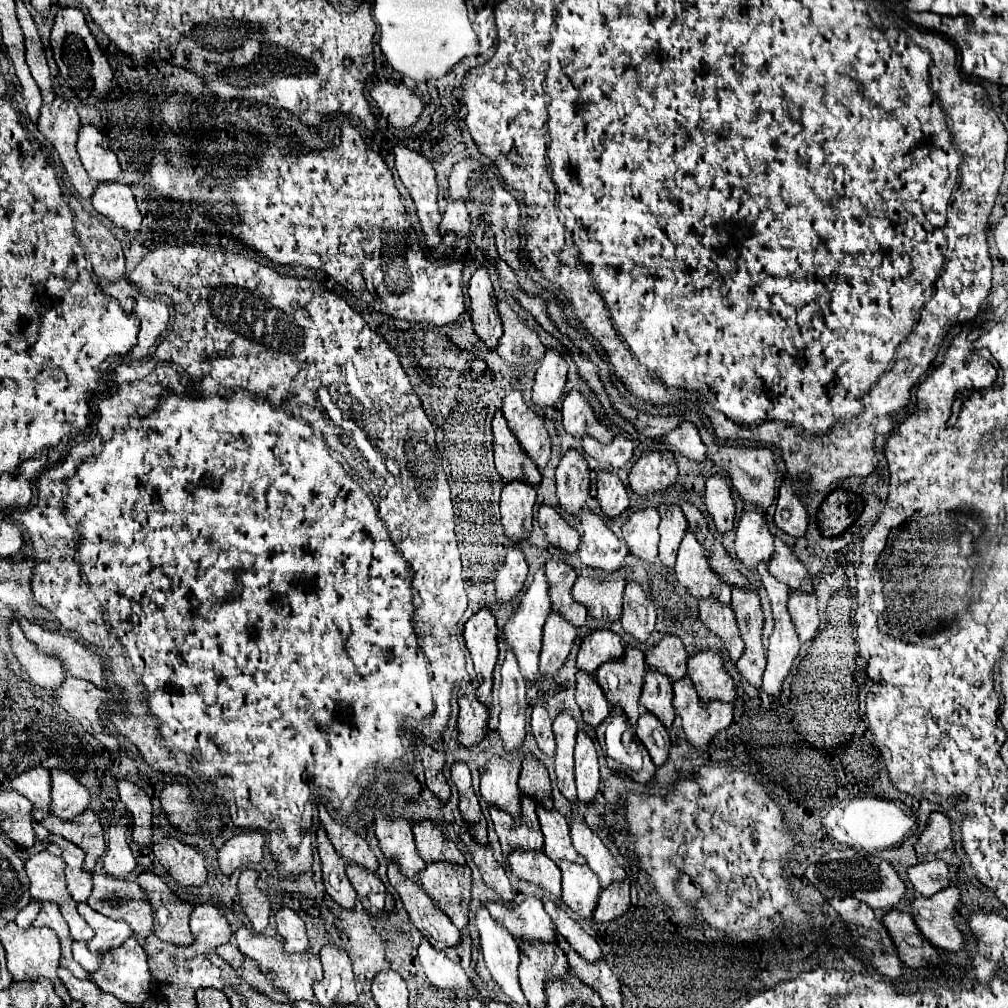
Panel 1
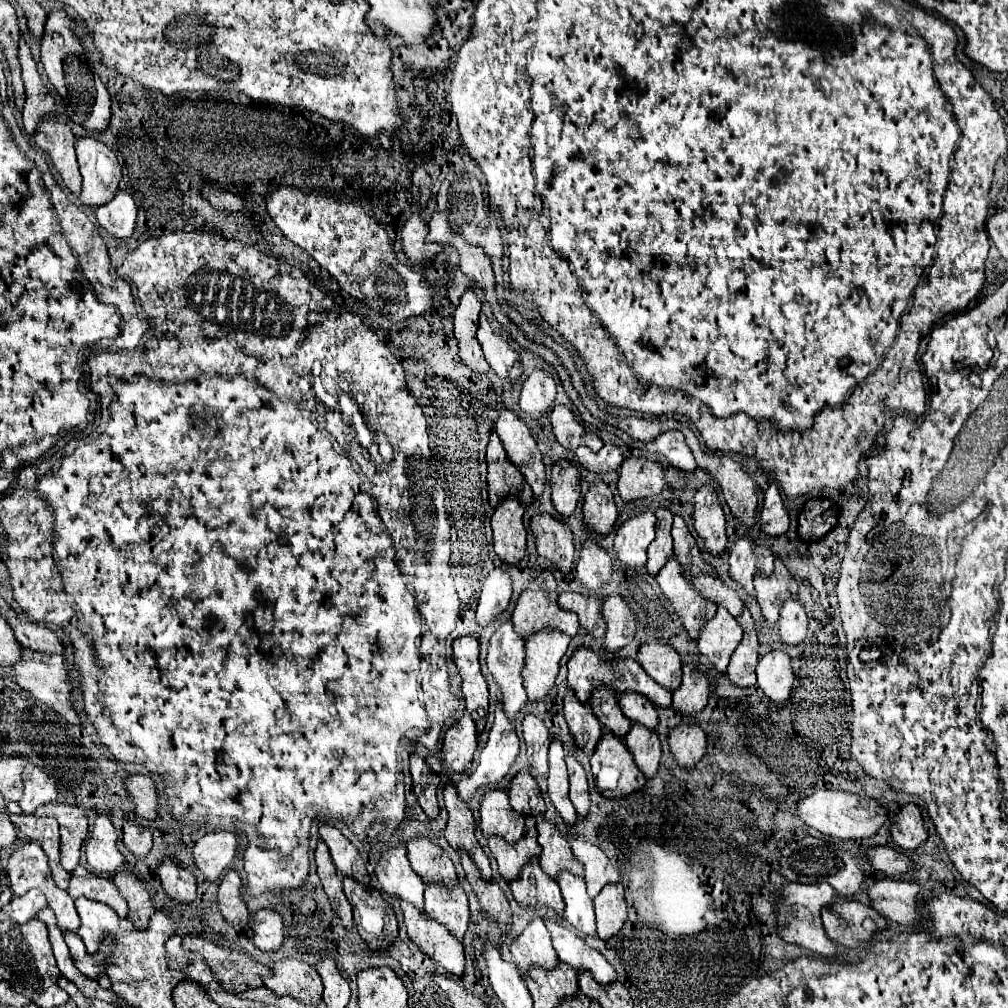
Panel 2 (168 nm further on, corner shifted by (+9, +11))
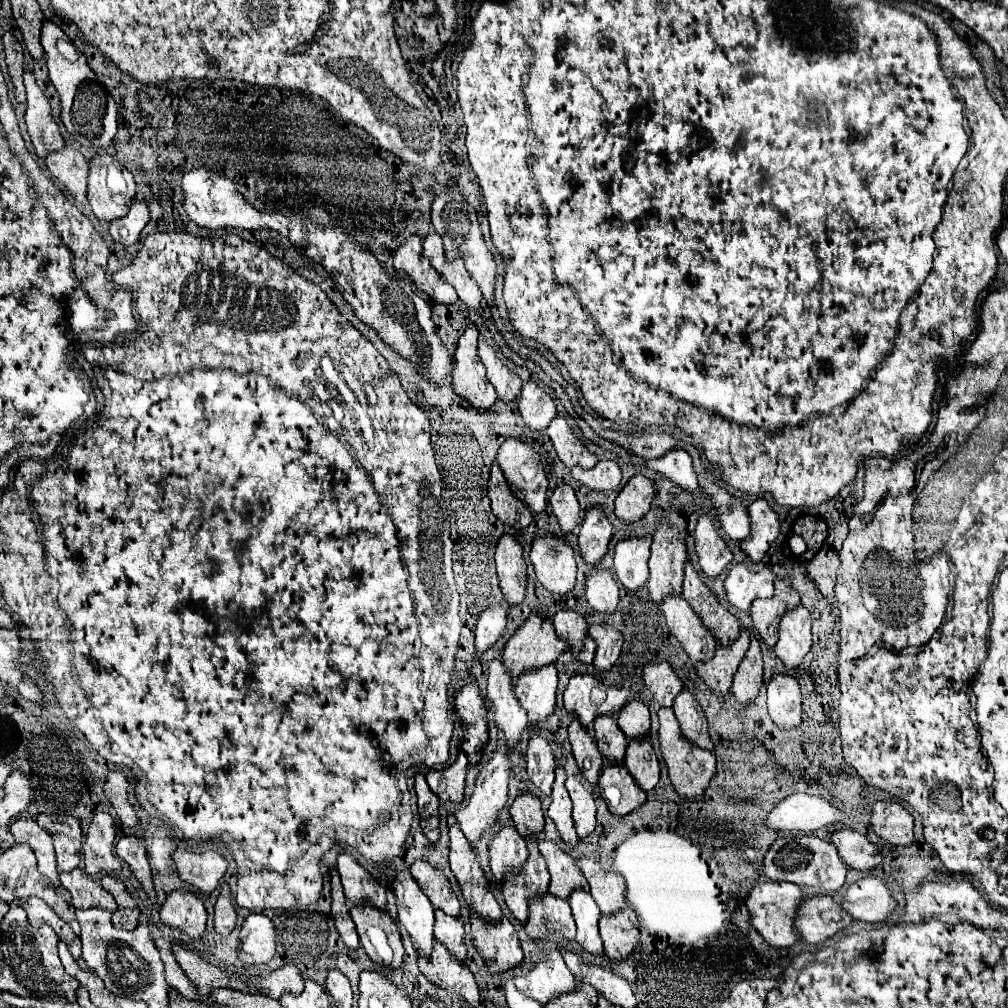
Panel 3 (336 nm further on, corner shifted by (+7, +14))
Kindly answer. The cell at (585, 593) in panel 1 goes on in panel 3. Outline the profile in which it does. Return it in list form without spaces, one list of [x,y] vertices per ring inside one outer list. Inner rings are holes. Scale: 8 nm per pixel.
[[[560,608],[560,612],[554,616],[554,628],[558,636],[568,640],[568,648],[574,652],[574,656],[584,648],[584,638],[588,632],[586,616],[576,614],[568,608]]]

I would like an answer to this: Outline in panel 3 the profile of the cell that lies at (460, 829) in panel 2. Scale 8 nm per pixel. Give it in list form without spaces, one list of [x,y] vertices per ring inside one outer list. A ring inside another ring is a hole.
[[[448,814],[448,828],[450,828],[450,868],[462,886],[464,900],[486,920],[500,920],[502,910],[480,866],[478,852],[466,840],[466,836],[462,836],[454,814]]]

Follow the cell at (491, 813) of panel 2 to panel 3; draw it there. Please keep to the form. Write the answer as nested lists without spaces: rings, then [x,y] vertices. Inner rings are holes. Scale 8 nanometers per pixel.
[[[504,824],[492,836],[488,844],[488,852],[490,852],[490,868],[498,884],[502,884],[502,876],[506,872],[520,870],[528,858],[526,840],[522,834],[516,832],[512,824]]]

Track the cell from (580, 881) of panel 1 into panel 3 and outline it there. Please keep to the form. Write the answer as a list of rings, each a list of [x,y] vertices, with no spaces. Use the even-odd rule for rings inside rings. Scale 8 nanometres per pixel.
[[[574,890],[568,896],[568,902],[572,906],[572,914],[578,926],[576,940],[592,954],[602,954],[602,940],[598,934],[598,918],[600,908],[596,906],[594,898],[586,890]]]

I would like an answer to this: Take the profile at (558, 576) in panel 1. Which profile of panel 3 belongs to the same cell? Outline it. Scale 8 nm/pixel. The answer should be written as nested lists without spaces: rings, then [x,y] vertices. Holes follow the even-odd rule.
[[[534,612],[534,616],[528,616],[512,634],[502,652],[502,660],[516,678],[526,668],[540,668],[556,662],[564,650],[566,640],[554,632],[552,620]]]

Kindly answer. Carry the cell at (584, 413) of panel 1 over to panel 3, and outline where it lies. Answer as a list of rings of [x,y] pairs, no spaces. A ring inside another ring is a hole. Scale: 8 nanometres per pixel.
[[[558,414],[550,426],[546,428],[546,434],[550,436],[554,450],[558,452],[560,460],[566,466],[582,466],[582,468],[592,468],[598,462],[598,456],[594,452],[590,452],[586,448],[586,444],[574,434],[572,426],[568,424],[568,420]]]

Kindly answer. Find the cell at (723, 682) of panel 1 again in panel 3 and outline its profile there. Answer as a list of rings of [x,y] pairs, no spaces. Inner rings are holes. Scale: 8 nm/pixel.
[[[684,688],[684,690],[676,696],[676,700],[674,700],[674,704],[672,704],[672,710],[674,710],[674,714],[676,714],[678,722],[680,722],[682,734],[684,734],[690,742],[698,744],[700,748],[712,750],[712,740],[710,740],[710,736],[708,736],[706,716],[704,716],[704,712],[702,712],[702,706],[694,700],[694,694],[692,694],[690,688]]]

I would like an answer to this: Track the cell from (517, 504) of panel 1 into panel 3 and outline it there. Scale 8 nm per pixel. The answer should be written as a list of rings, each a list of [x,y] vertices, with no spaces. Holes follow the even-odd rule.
[[[504,532],[500,536],[494,560],[504,598],[510,604],[520,604],[526,588],[526,562],[522,558],[522,544],[512,532]]]

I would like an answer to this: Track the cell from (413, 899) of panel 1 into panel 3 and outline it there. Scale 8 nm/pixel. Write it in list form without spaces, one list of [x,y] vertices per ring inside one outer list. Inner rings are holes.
[[[438,940],[434,942],[434,952],[430,954],[430,960],[426,956],[418,958],[420,972],[434,984],[462,996],[470,1006],[480,1004],[478,986],[474,982],[474,974],[468,970],[468,966],[462,960],[454,960]]]

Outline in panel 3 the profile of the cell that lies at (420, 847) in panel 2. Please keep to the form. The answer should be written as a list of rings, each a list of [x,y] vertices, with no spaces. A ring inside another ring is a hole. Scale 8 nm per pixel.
[[[416,860],[410,866],[410,872],[412,872],[414,880],[422,886],[424,894],[430,898],[434,908],[442,908],[446,914],[458,916],[458,912],[460,912],[458,898],[450,886],[450,880],[446,878],[446,874],[440,868],[432,866],[426,860]]]

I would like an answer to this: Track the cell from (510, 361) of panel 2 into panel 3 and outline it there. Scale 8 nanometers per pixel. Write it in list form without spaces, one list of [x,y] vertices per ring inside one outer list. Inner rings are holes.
[[[482,336],[478,340],[478,354],[486,366],[486,376],[488,380],[494,384],[498,396],[504,400],[504,402],[510,402],[514,398],[518,398],[520,394],[520,388],[522,388],[522,380],[520,376],[510,370],[496,354],[496,348],[488,342],[486,336]]]

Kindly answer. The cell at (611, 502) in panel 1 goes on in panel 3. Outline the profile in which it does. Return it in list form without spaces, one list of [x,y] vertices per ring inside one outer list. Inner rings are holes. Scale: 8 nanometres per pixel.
[[[600,506],[586,510],[584,522],[582,522],[580,534],[578,534],[578,548],[580,548],[586,564],[594,566],[600,562],[600,558],[608,550],[612,530],[614,530],[614,526]]]

